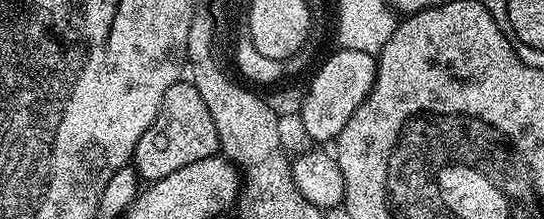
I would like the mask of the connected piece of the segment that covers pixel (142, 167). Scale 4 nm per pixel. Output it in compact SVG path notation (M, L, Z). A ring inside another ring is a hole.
M182 81L167 89L163 105L159 105L159 113L155 121L151 121L151 129L147 129L147 133L139 137L139 145L135 145L131 163L142 180L152 181L175 173L175 169L183 169L183 165L191 165L191 161L217 155L218 151L219 133L215 133L215 121L211 121L207 104L192 82Z

